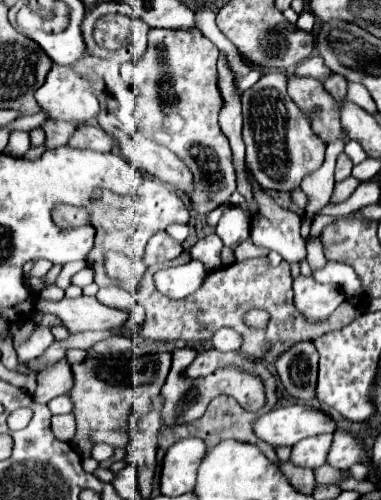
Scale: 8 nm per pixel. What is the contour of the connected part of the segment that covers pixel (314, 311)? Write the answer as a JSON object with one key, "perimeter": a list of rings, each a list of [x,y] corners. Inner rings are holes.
{"perimeter":[[[304,274],[294,278],[294,304],[312,322],[328,318],[344,300],[344,292],[332,284],[308,280]]]}

